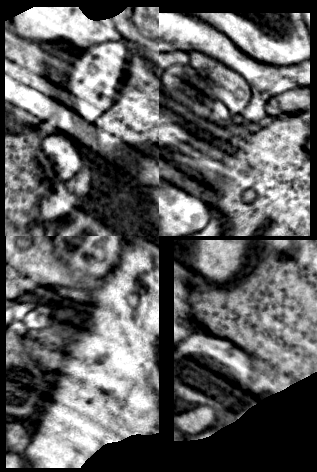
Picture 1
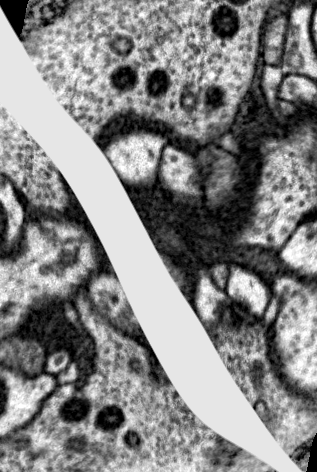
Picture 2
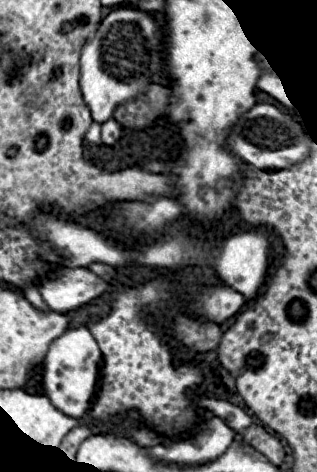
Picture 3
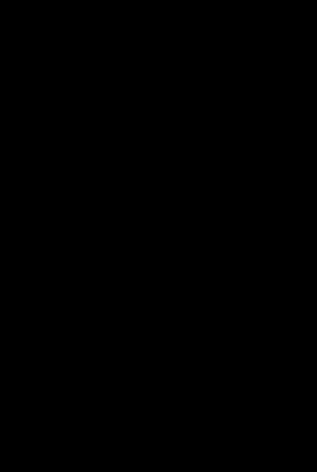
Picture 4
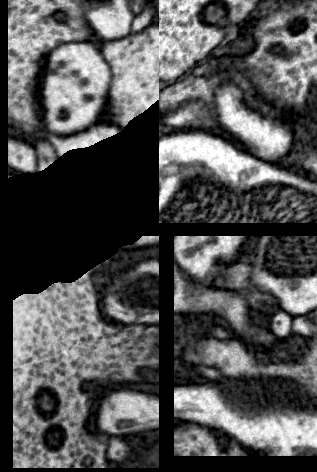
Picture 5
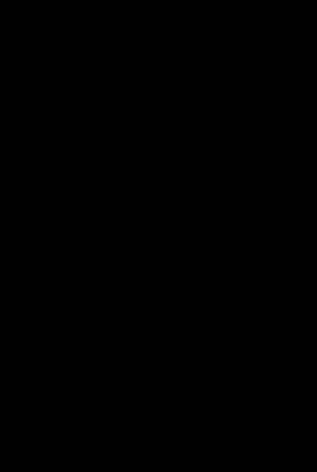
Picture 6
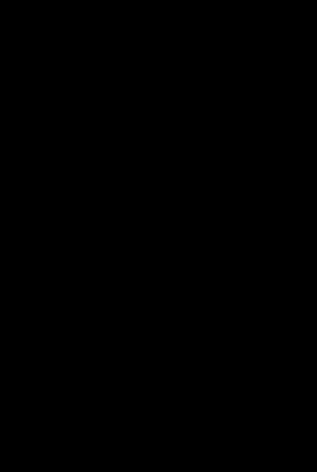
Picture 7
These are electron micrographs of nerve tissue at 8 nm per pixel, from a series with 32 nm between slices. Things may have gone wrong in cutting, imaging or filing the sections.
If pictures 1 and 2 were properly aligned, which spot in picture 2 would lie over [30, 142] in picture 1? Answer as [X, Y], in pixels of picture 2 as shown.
[262, 330]

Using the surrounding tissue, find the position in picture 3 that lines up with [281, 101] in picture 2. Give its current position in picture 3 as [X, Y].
[213, 415]

